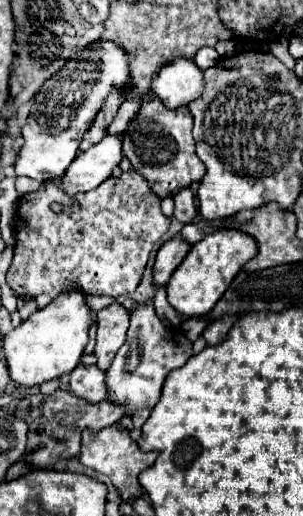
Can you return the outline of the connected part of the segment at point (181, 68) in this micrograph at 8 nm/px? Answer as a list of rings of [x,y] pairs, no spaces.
[[[176,59],[164,65],[152,79],[152,91],[162,99],[168,109],[188,107],[192,99],[204,93],[202,69],[192,59]]]

